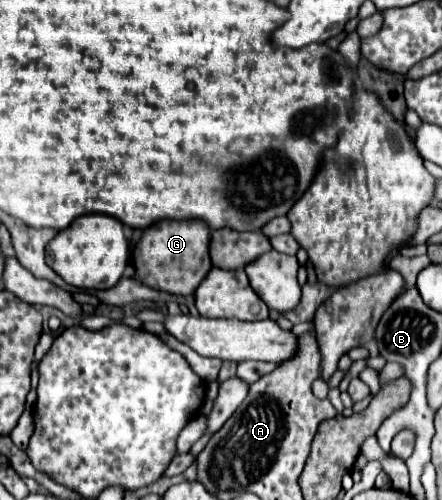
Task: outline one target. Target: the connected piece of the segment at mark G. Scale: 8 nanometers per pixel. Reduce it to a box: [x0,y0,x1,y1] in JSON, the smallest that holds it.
[132,219,212,295]

